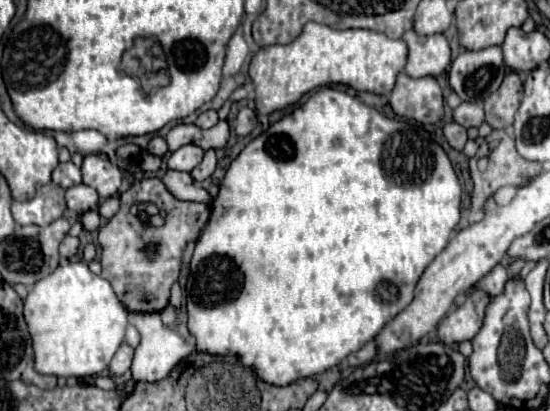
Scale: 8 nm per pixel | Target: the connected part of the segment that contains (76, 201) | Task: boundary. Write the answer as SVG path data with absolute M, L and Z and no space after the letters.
M73 185L65 191L65 199L67 199L67 207L75 213L85 213L89 209L95 209L99 205L99 195L93 187L89 185Z

